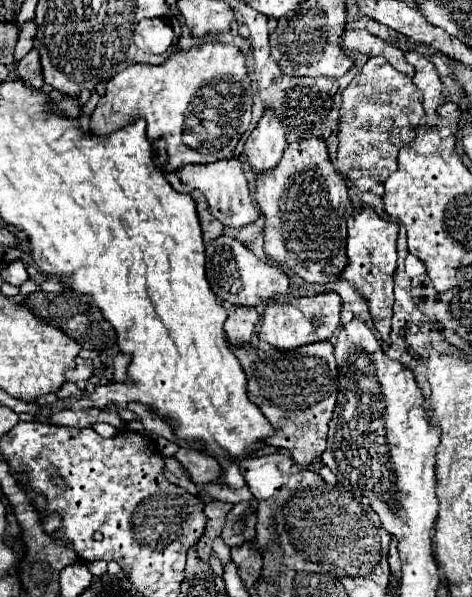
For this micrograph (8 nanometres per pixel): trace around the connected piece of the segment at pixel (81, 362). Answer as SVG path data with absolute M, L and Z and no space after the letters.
M76 357L76 369L68 369L66 371L66 381L70 383L76 383L76 381L88 381L92 377L92 361L90 359L82 359L82 357Z

